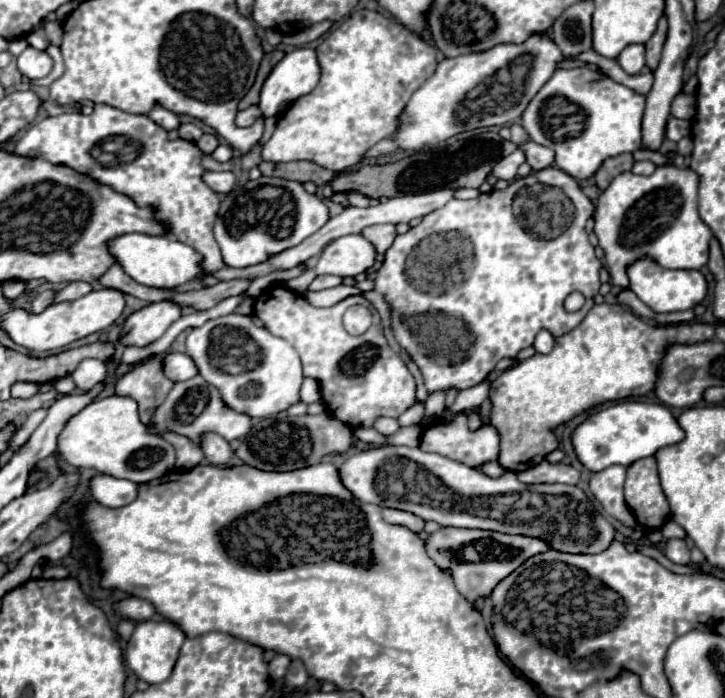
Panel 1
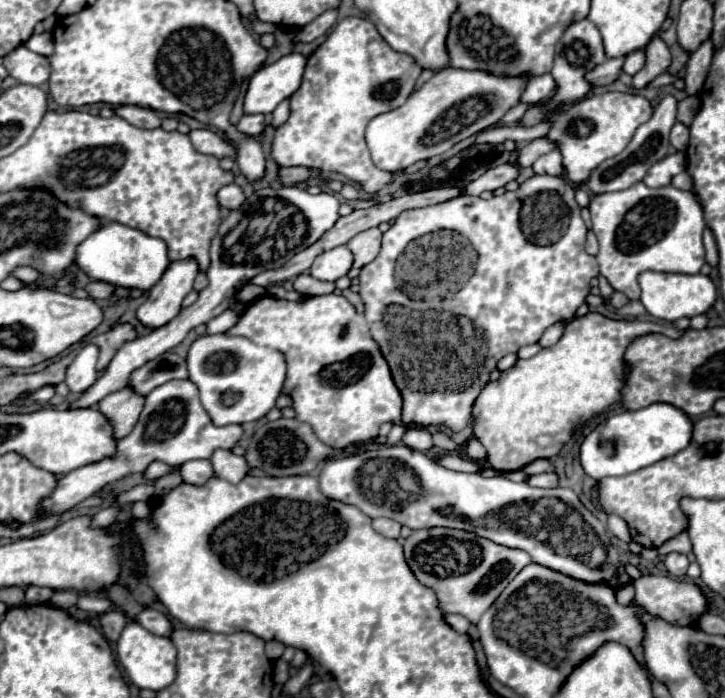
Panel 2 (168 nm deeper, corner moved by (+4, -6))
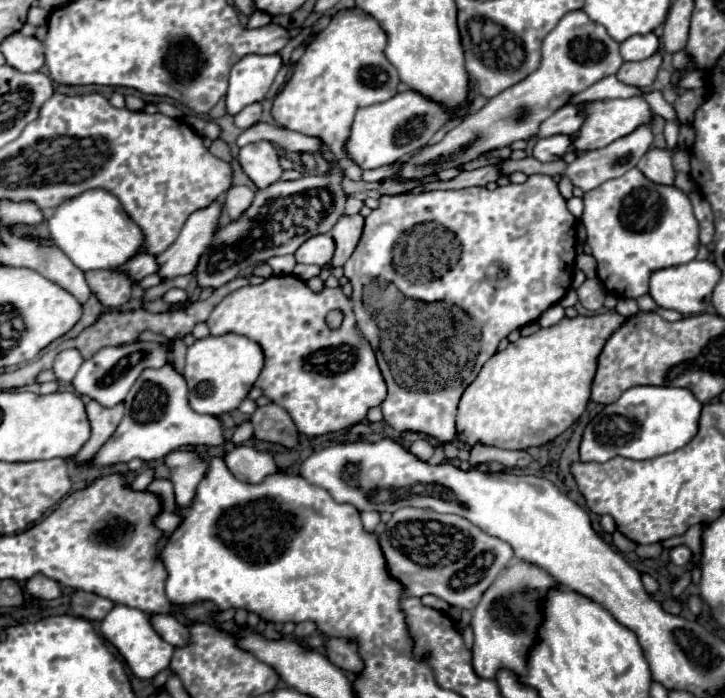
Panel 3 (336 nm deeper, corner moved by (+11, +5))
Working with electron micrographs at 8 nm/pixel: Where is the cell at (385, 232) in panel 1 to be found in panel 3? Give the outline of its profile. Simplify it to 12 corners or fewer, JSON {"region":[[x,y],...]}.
{"region":[[360,214],[342,216],[332,228],[334,266],[354,252],[364,230]]}

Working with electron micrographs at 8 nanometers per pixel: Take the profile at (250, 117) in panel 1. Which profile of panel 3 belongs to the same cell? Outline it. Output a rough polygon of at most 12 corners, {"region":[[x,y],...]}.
{"region":[[250,104],[234,116],[234,124],[242,130],[260,120],[262,106]]}

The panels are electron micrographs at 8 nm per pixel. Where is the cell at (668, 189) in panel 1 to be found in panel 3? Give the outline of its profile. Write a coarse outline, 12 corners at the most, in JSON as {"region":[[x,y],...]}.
{"region":[[638,168],[586,192],[582,224],[608,292],[696,258],[680,188]]}

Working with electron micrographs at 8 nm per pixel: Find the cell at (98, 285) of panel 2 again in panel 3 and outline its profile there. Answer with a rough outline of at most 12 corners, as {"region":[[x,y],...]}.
{"region":[[140,254],[116,272],[132,282],[158,270],[152,254]]}

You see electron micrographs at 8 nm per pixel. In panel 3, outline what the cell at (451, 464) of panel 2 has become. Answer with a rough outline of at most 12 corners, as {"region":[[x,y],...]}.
{"region":[[422,438],[410,446],[410,452],[420,460],[430,460],[434,446],[428,438]]}

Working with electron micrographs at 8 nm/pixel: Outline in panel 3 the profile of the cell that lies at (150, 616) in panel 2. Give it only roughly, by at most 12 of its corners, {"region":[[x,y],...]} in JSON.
{"region":[[152,614],[150,624],[172,646],[188,642],[188,628],[172,614]]}

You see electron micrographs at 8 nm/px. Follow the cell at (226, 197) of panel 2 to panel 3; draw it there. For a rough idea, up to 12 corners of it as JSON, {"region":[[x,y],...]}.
{"region":[[230,186],[224,210],[236,220],[252,202],[248,186]]}

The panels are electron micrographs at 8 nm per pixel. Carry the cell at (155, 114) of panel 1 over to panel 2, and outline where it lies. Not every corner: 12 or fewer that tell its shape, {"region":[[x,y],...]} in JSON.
{"region":[[135,105],[117,107],[115,113],[141,129],[161,125],[153,109]]}

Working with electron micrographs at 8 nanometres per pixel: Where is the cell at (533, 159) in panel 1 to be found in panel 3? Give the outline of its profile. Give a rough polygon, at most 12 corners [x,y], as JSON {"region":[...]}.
{"region":[[550,136],[536,142],[532,156],[540,162],[562,158],[570,136]]}

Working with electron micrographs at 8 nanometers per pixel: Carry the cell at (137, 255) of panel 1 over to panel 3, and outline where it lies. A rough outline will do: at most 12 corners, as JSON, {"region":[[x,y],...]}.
{"region":[[106,190],[50,212],[54,244],[84,272],[144,252],[144,232]]}

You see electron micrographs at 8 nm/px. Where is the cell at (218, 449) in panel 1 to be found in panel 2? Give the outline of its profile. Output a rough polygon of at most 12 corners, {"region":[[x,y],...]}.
{"region":[[225,449],[211,457],[215,475],[239,483],[251,471],[245,457]]}

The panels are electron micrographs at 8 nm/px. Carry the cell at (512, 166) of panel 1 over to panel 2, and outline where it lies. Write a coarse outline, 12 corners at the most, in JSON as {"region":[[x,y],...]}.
{"region":[[535,139],[519,151],[517,165],[529,167],[557,143]]}

